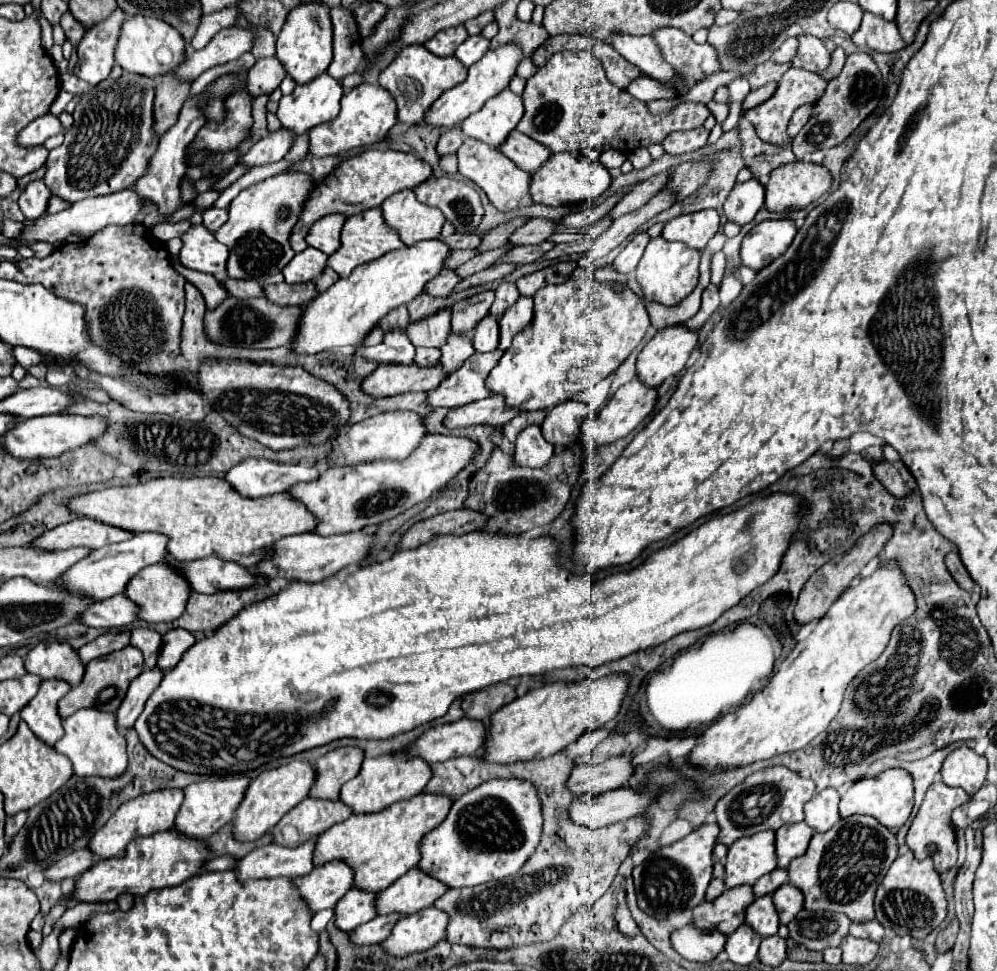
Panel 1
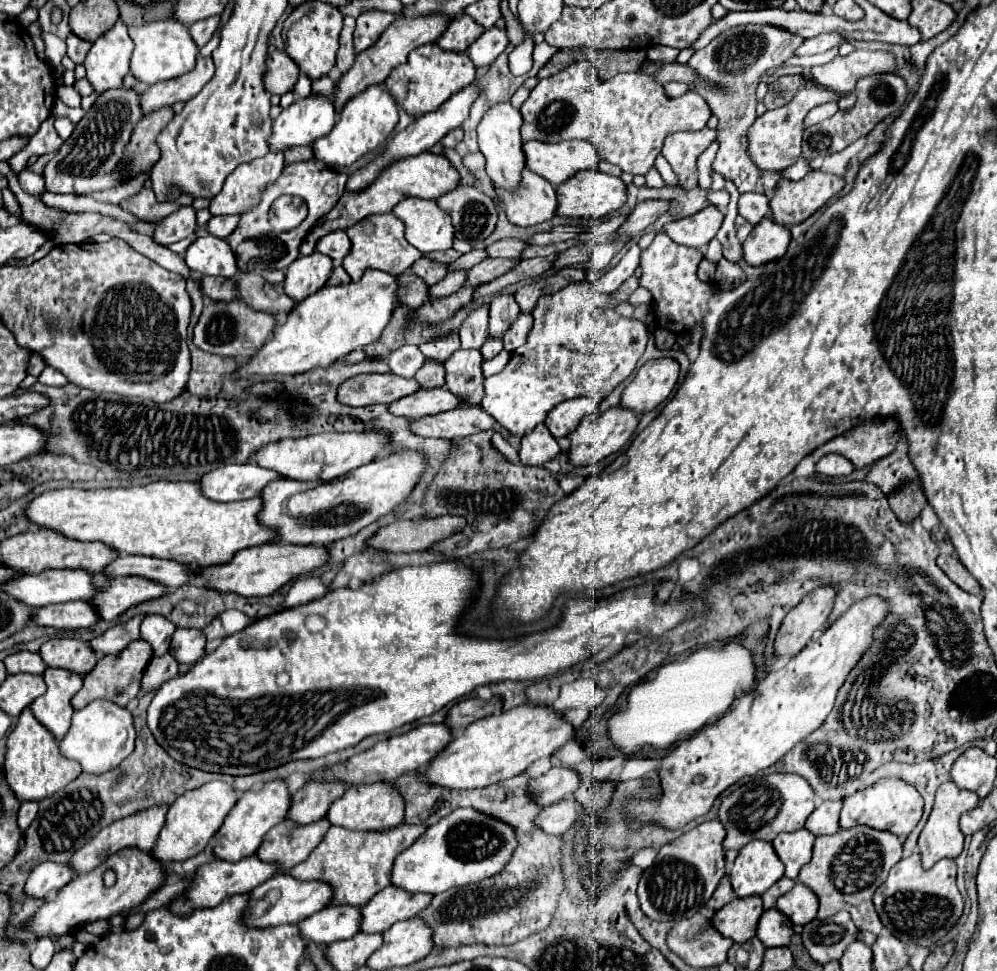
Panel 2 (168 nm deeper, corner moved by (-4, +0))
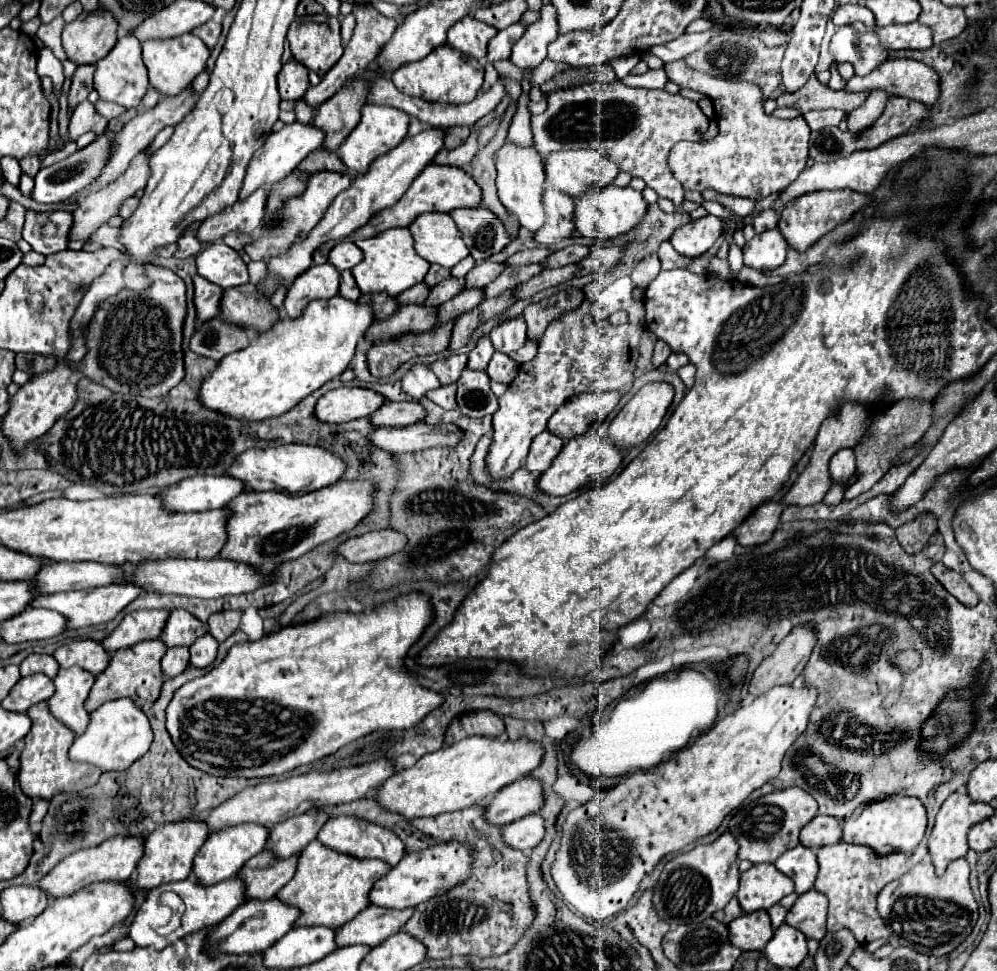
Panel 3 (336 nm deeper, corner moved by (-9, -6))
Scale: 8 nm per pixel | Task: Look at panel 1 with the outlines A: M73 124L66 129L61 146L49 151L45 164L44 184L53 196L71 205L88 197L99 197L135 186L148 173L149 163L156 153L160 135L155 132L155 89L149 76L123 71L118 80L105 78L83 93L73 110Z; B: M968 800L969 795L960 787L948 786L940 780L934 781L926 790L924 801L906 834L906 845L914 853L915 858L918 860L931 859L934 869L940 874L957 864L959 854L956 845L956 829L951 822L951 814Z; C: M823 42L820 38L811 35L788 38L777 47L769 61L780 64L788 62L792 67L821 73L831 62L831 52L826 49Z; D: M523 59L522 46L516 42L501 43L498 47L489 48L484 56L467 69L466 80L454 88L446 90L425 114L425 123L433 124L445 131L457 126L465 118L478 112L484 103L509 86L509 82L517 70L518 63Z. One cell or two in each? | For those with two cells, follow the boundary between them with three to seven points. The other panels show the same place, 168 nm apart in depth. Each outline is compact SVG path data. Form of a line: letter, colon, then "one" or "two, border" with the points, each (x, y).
A: one
B: one
C: two, border (795, 36), (795, 53), (789, 62)
D: one

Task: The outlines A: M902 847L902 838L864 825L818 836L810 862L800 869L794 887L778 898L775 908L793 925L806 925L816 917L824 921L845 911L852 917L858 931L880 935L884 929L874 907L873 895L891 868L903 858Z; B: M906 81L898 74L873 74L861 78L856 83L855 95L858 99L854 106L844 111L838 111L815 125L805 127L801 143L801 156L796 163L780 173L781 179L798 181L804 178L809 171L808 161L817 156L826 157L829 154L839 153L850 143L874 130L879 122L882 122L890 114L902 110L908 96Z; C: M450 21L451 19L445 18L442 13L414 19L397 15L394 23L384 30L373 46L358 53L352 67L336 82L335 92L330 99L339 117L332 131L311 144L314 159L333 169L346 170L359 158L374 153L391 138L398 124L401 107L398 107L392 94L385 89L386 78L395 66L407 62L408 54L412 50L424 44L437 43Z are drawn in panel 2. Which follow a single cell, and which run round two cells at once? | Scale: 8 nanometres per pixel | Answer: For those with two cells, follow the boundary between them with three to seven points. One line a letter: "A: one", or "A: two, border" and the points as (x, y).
A: two, border (797, 880), (807, 885), (817, 898), (817, 916)
B: one
C: two, border (383, 85), (369, 85), (354, 95), (338, 113)

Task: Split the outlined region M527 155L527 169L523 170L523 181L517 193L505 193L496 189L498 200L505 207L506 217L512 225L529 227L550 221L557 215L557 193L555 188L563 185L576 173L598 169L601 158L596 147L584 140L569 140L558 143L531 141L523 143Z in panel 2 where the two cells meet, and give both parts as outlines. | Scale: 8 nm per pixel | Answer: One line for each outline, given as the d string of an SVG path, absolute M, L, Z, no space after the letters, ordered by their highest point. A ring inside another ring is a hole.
M584 140L558 143L531 141L523 143L527 169L554 186L563 185L576 173L598 169L601 158L596 147Z
M530 169L523 170L523 181L517 193L496 189L496 194L512 225L536 226L557 215L558 201L554 186Z

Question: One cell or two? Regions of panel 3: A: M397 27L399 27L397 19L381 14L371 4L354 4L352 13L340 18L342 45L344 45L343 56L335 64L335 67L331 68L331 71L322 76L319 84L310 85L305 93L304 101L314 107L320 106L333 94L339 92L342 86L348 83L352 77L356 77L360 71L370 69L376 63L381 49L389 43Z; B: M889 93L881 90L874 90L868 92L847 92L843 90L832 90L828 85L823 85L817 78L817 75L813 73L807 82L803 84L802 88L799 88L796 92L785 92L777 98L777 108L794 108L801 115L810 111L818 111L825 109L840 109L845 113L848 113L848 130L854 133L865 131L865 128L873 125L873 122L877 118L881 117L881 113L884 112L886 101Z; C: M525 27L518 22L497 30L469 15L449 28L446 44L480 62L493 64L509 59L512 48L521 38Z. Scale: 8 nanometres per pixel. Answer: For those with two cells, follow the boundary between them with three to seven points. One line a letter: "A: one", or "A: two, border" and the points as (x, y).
A: two, border (351, 13), (354, 15), (355, 25), (352, 35), (345, 45)
B: two, border (868, 93), (863, 102), (848, 113)
C: two, border (498, 30), (487, 43), (485, 61)

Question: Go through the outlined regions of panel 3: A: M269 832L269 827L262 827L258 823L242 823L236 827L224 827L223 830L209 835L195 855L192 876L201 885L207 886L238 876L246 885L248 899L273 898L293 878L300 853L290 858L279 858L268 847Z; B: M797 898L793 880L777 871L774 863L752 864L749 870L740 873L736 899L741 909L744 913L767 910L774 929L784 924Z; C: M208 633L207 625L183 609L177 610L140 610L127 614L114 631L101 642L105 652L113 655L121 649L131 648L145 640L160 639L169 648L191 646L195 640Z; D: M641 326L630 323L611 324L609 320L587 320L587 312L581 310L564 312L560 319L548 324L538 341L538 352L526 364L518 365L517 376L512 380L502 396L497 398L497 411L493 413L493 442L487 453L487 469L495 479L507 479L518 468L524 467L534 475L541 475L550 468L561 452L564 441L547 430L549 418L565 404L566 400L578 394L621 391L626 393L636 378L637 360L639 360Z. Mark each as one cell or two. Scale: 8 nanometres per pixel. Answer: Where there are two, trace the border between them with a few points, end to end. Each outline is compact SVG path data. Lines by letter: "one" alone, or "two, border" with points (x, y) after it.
A: two, border (267, 847), (253, 855), (239, 869), (237, 875)
B: two, border (794, 891), (783, 896), (767, 910)
C: two, border (170, 611), (162, 630), (157, 636), (158, 638)
D: two, border (546, 429), (541, 431), (532, 440), (524, 459), (524, 466)

